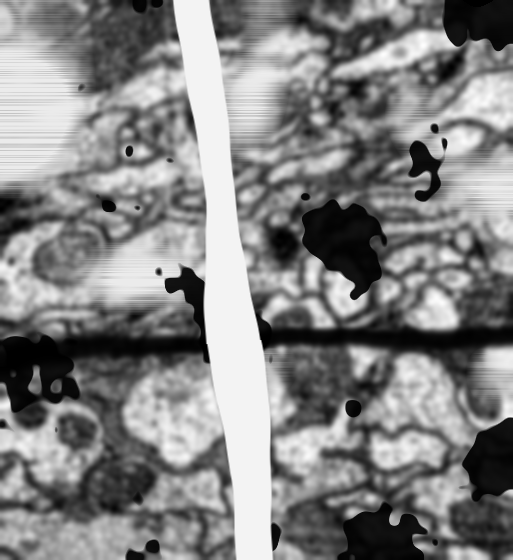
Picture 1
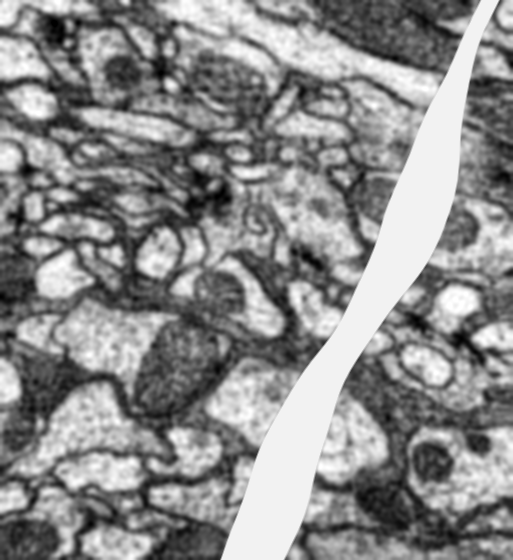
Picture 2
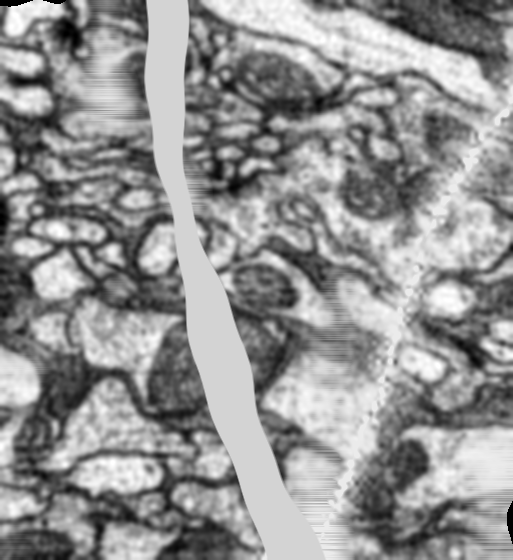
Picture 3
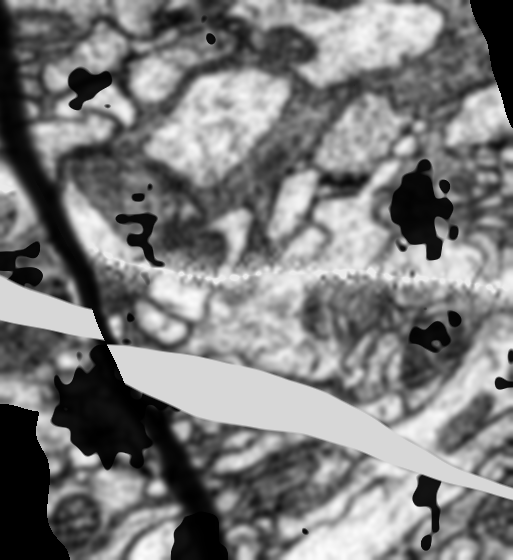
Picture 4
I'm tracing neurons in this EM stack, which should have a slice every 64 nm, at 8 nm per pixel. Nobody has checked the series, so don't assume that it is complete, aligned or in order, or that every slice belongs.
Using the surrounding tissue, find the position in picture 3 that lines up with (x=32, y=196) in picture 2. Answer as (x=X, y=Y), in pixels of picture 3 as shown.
(x=17, y=199)

